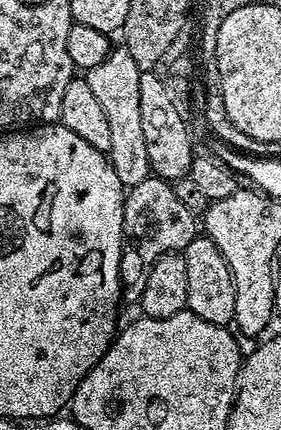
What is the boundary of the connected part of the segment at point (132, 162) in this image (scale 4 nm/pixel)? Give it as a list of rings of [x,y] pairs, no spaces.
[[[116,47],[111,50],[111,53],[102,63],[98,63],[97,66],[87,70],[86,73],[90,88],[93,89],[94,96],[97,97],[102,111],[106,114],[106,120],[110,123],[110,151],[106,156],[112,162],[114,175],[118,175],[118,179],[126,187],[142,183],[142,179],[146,179],[152,173],[150,155],[146,155],[146,138],[142,135],[142,107],[138,100],[138,83],[140,82],[141,72],[138,63],[134,63],[134,59],[130,59],[128,50],[123,47]]]

